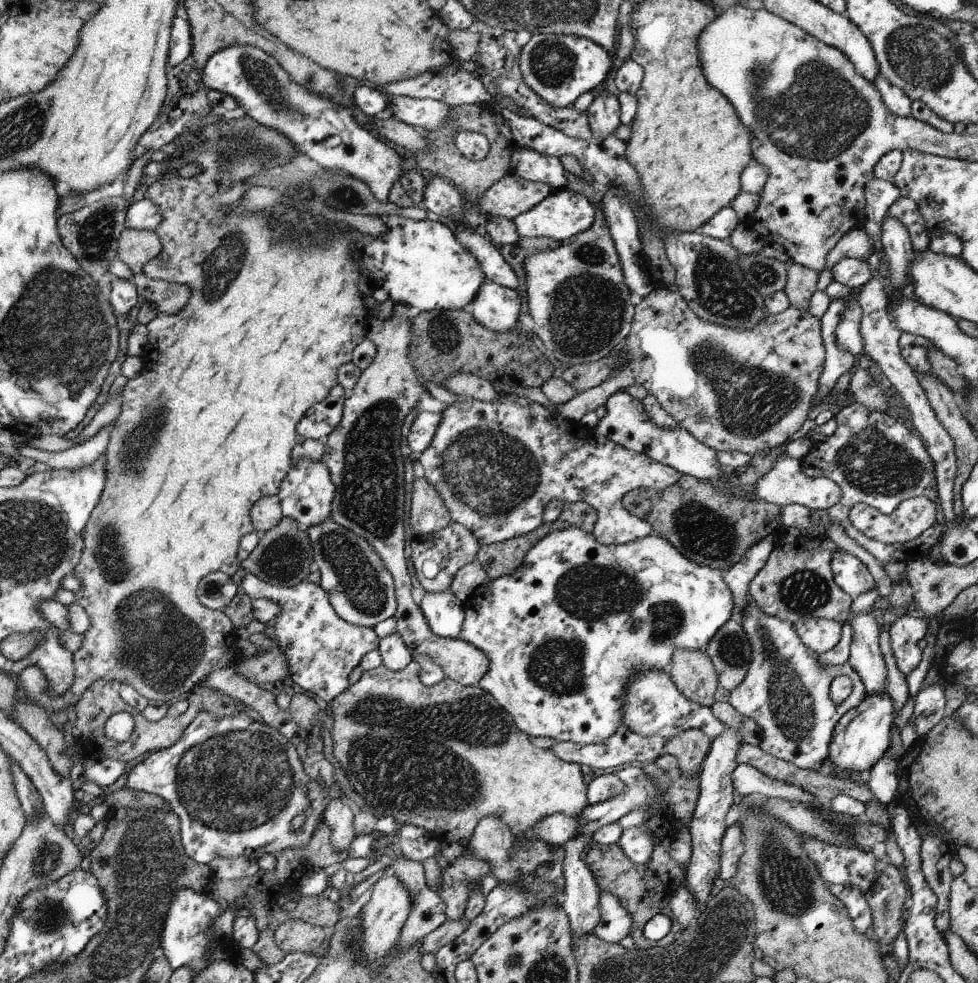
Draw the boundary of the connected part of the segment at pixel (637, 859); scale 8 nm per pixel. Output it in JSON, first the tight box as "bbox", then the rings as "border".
{"bbox":[617,827,657,865],"border":[[[644,827],[624,829],[617,846],[634,863],[646,865],[652,857],[657,840]]]}

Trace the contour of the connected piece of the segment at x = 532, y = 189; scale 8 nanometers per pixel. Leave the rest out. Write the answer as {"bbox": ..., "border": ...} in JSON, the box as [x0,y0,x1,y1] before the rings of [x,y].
{"bbox":[478,172,552,220],"border":[[[510,172],[482,194],[478,208],[483,219],[502,216],[513,220],[540,204],[552,192],[548,184],[527,181]]]}

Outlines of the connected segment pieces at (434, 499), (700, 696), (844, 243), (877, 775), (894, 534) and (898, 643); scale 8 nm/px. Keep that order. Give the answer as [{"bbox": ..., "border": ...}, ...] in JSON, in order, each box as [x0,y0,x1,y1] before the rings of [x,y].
[{"bbox":[410,478,452,536],"border":[[[416,478],[414,481],[410,521],[417,536],[428,536],[442,531],[452,522],[442,498],[425,478]]]},{"bbox":[668,650,719,708],"border":[[[676,650],[668,674],[687,700],[710,708],[715,704],[719,677],[704,650]]]},{"bbox":[826,228,877,271],"border":[[[854,228],[834,245],[827,258],[826,268],[832,271],[835,264],[846,256],[864,256],[867,259],[874,250],[877,250],[876,246],[872,244],[866,228]]]},{"bbox":[866,742,899,806],"border":[[[891,742],[891,746],[887,748],[886,752],[883,753],[882,758],[878,760],[878,763],[874,765],[868,773],[869,777],[868,781],[866,782],[868,789],[880,803],[883,803],[883,806],[898,798],[899,784],[896,776],[894,775],[896,772],[897,764],[898,760],[895,758],[895,750],[893,749]]]},{"bbox":[849,497,937,545],"border":[[[913,497],[902,501],[892,513],[882,513],[876,508],[861,502],[856,503],[849,512],[849,520],[853,527],[871,540],[883,544],[893,545],[904,544],[907,541],[916,539],[921,533],[929,530],[937,522],[937,507],[927,497]]]},{"bbox":[888,611,927,677],"border":[[[914,611],[902,613],[888,633],[898,669],[907,677],[922,660],[918,640],[924,639],[927,633],[925,618]]]}]

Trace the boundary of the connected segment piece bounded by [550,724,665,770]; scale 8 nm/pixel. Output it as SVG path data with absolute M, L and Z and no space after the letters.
M624 724L619 730L609 737L604 743L593 743L590 745L578 745L571 741L558 741L550 749L551 752L562 761L577 763L578 765L590 766L594 770L610 770L610 768L620 768L626 764L644 766L655 763L664 753L663 746L665 741L660 736L644 737L630 731Z

